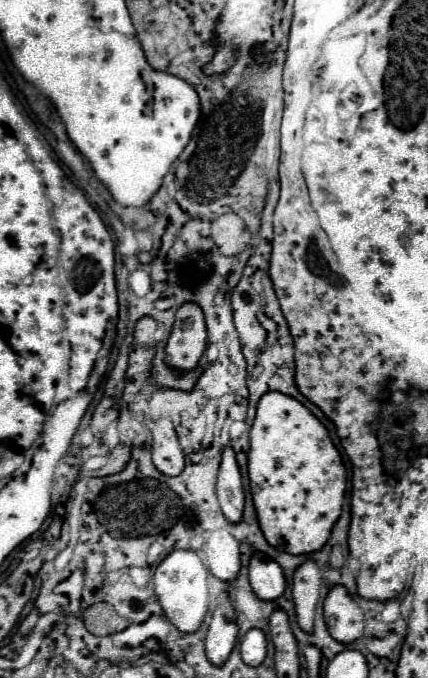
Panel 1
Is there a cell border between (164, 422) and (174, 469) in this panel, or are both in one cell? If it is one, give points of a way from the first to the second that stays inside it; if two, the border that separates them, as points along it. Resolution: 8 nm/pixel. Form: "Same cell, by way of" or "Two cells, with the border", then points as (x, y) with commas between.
Same cell, by way of (175, 469)

